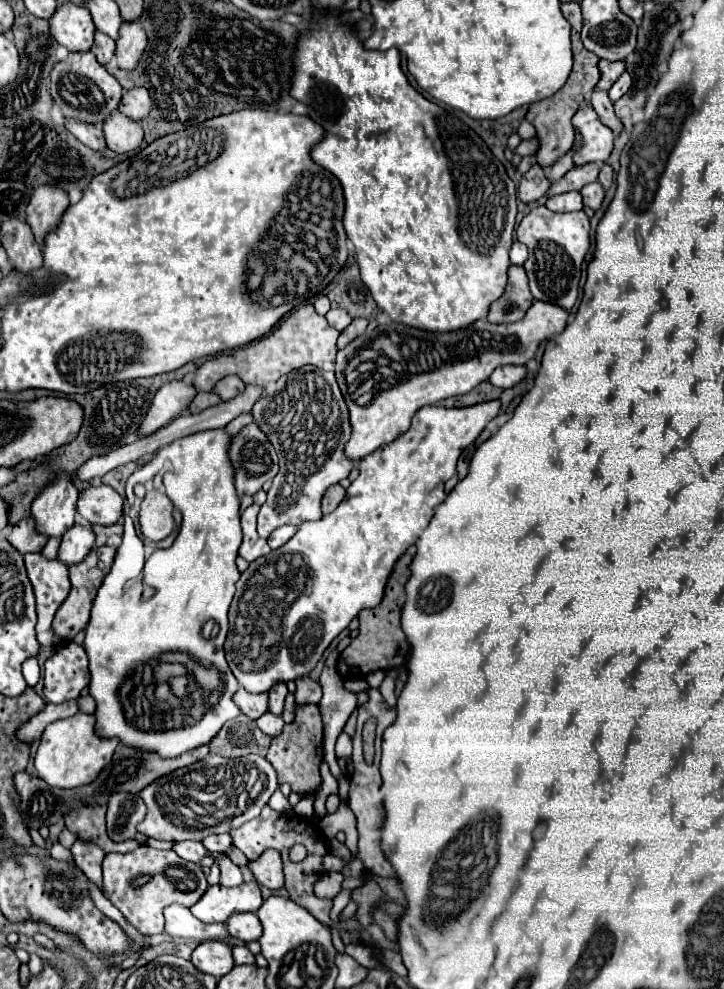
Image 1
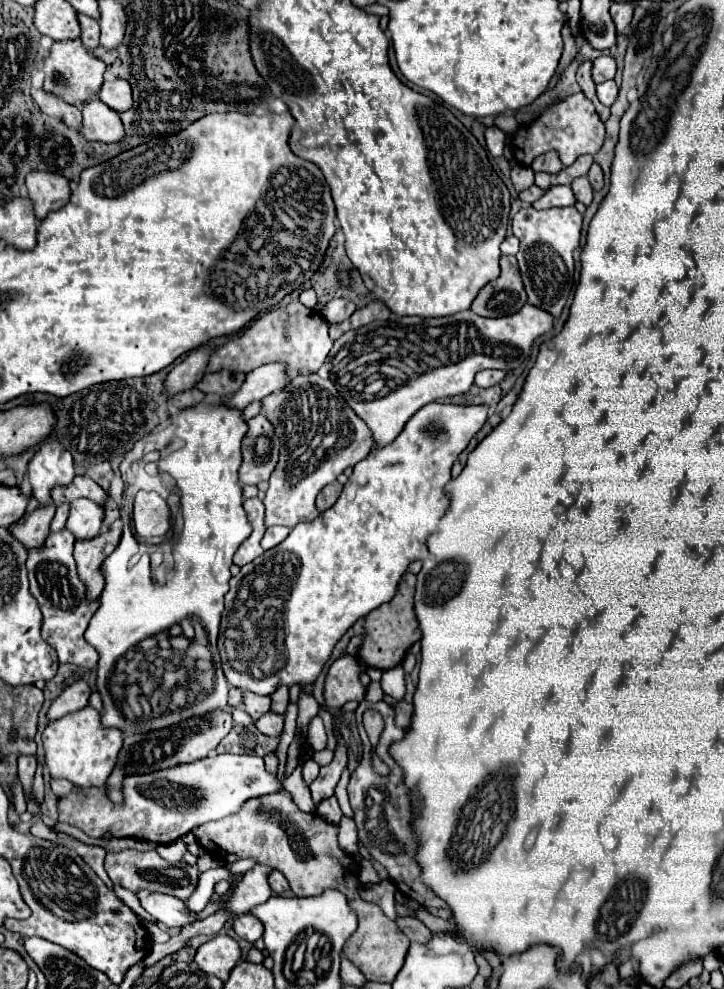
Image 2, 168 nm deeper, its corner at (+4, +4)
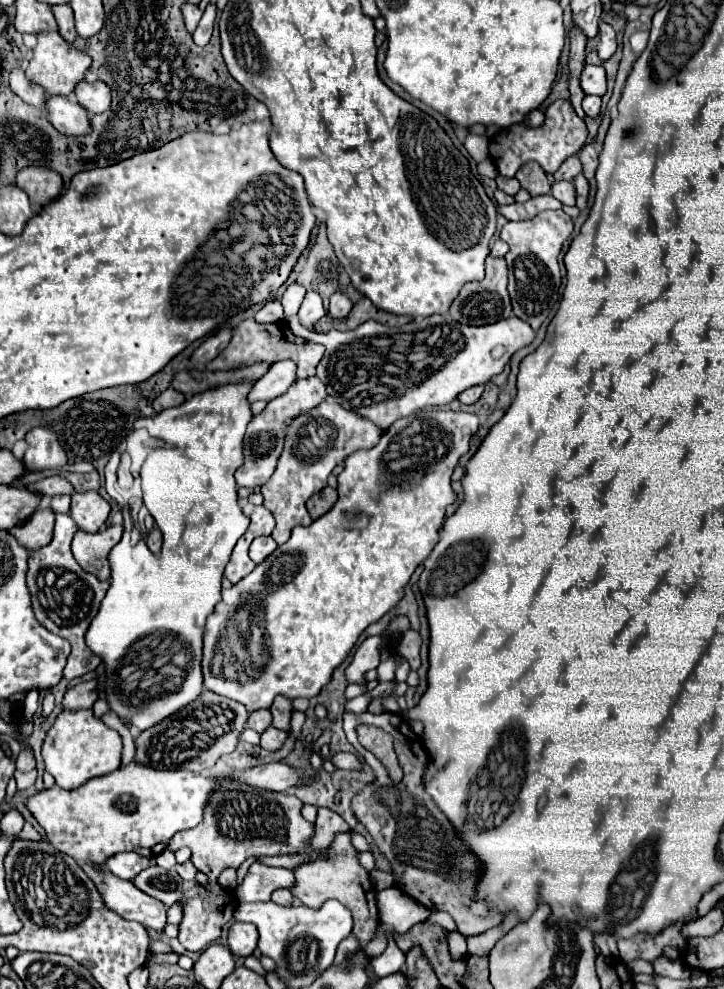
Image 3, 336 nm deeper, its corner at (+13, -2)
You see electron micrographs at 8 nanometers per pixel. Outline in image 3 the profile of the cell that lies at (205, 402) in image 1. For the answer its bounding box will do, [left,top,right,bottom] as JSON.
[153,389,185,413]

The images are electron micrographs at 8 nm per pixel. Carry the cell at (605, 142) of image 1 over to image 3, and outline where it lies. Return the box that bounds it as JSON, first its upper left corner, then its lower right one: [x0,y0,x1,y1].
[489,99,587,177]

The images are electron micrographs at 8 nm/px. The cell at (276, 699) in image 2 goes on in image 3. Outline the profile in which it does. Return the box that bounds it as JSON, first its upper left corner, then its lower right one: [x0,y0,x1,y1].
[271,697,291,731]

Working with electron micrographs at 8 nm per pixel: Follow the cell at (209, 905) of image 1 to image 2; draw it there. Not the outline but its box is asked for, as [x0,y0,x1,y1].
[224,863,274,915]

